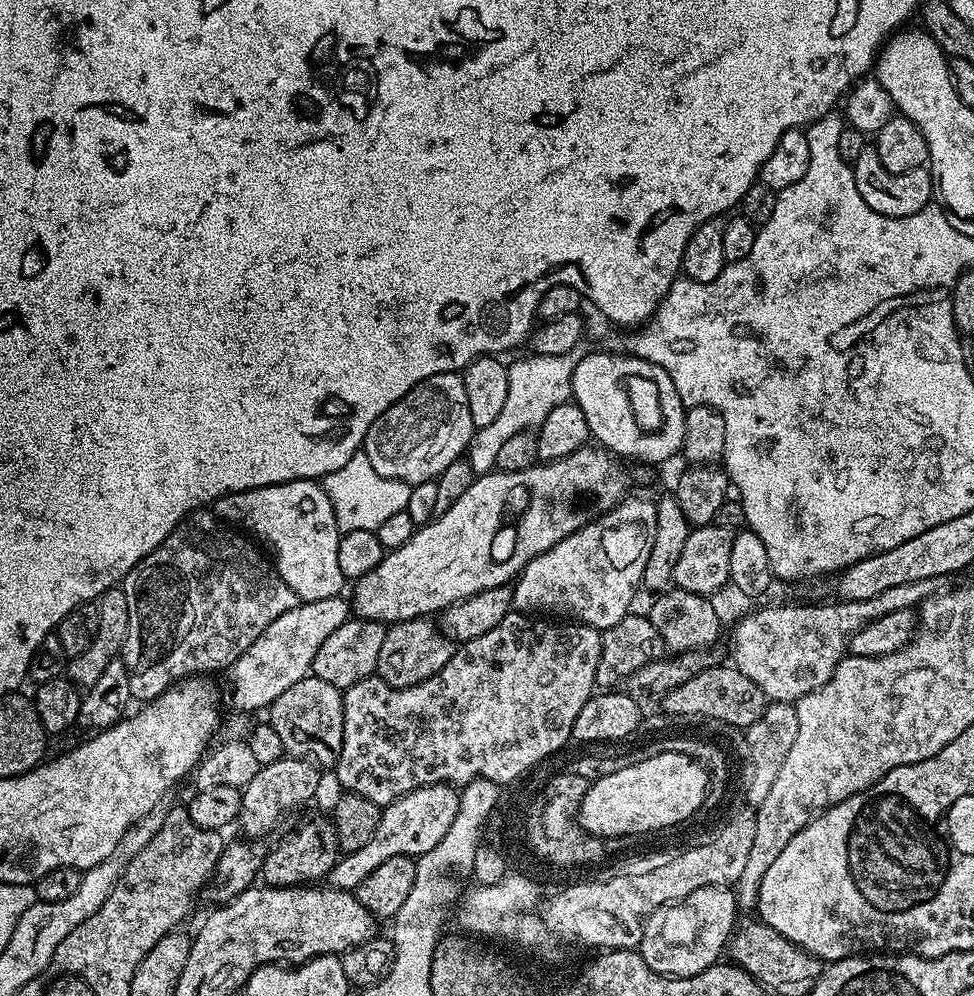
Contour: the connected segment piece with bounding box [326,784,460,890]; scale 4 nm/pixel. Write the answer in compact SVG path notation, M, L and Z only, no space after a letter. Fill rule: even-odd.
M427 784L421 788L415 788L413 792L407 792L405 796L399 796L393 804L383 805L380 821L374 830L374 838L370 838L370 842L366 842L366 846L362 846L362 850L354 850L341 855L328 872L327 883L333 888L355 890L363 880L370 878L370 874L374 870L378 870L378 866L382 866L382 862L386 862L386 858L394 858L395 856L418 858L422 854L434 850L434 846L438 846L438 842L442 842L446 830L450 830L450 825L454 822L454 814L458 814L459 802L457 789L453 785Z

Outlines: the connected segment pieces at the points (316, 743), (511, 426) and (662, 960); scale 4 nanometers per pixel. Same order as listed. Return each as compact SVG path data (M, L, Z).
M314 675L303 676L290 690L278 694L266 709L266 720L282 738L282 746L289 756L308 760L321 770L335 769L338 754L342 754L342 726L344 725L344 697L341 689L322 682Z
M532 354L529 357L529 360L516 360L508 364L510 391L506 394L506 403L490 426L475 429L472 441L468 444L466 459L476 474L491 472L496 468L498 446L502 446L502 442L514 438L519 432L539 429L554 406L569 403L573 399L571 380L574 360L571 355Z
M702 886L694 894L686 894L677 904L667 904L648 915L644 923L644 940L638 949L640 956L663 976L693 976L705 972L717 963L729 947L732 933L737 927L738 905L736 893L731 887Z

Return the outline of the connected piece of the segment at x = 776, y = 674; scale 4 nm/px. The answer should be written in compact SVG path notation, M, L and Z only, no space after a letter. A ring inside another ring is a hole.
M939 579L919 580L906 586L890 586L882 594L865 600L841 600L832 604L784 604L781 608L760 608L752 612L736 628L732 636L731 663L758 690L762 690L769 701L795 702L806 694L818 690L830 682L832 671L848 652L848 638L862 626L882 618L893 610L915 609L929 596L939 593Z

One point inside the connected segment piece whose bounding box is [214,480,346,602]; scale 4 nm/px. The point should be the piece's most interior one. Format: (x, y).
(294, 519)

